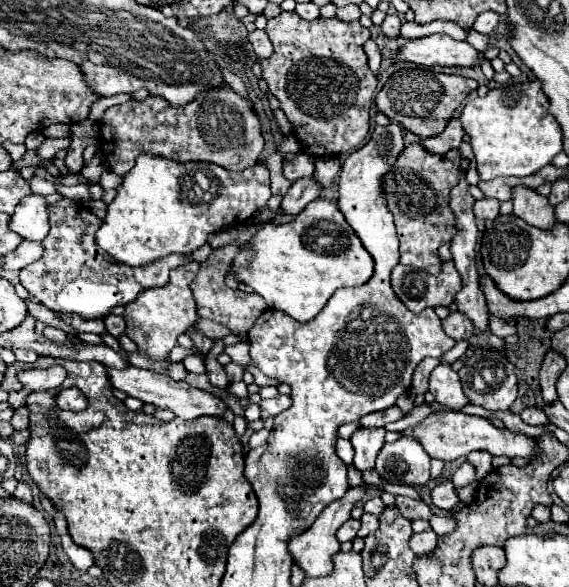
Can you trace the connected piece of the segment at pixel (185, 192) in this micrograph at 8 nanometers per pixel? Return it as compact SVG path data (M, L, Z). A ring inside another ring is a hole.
M141 153L135 161L135 167L123 175L115 199L107 205L107 215L103 217L103 225L95 233L95 241L119 263L131 267L147 265L171 253L191 253L203 247L211 233L247 221L253 213L267 205L269 197L269 171L261 163L233 173L213 163L179 163L161 155Z

